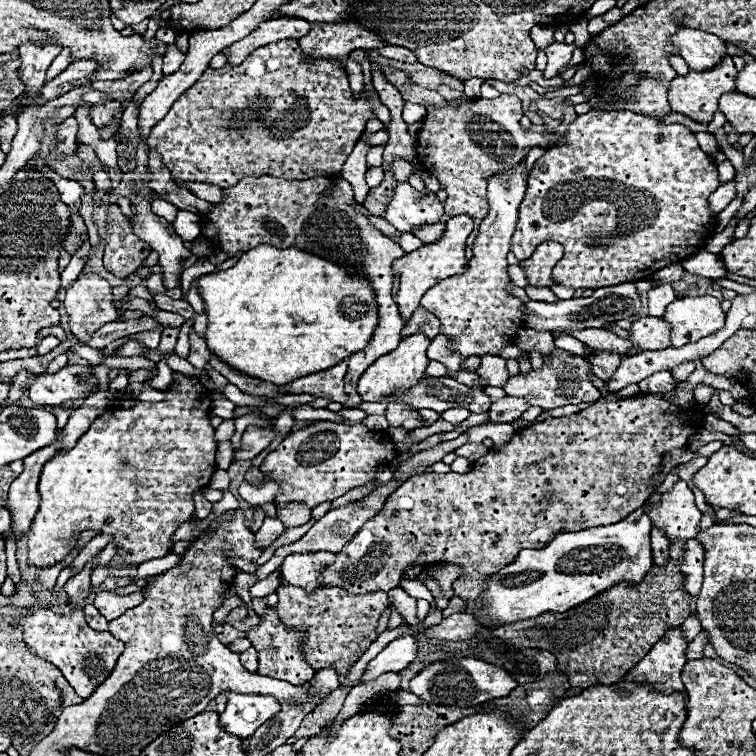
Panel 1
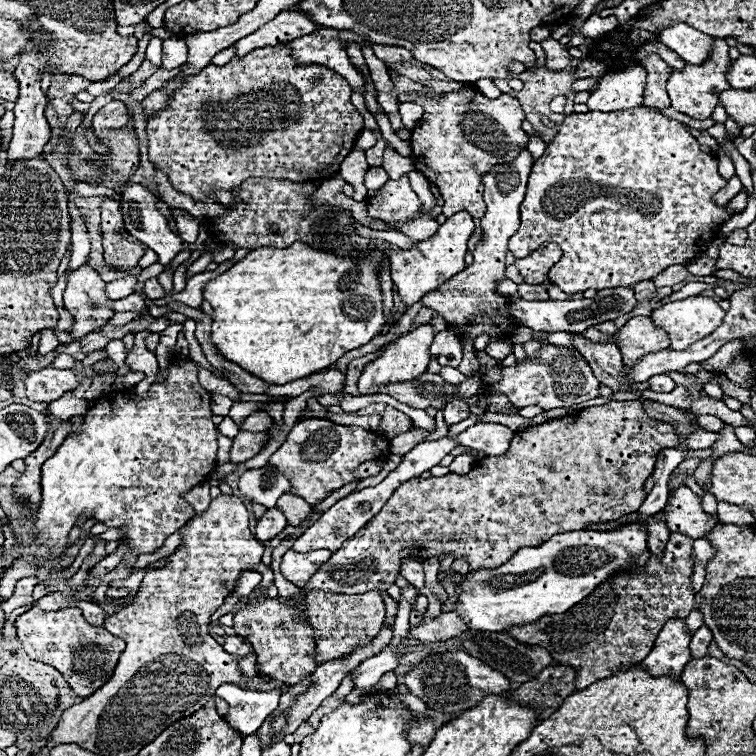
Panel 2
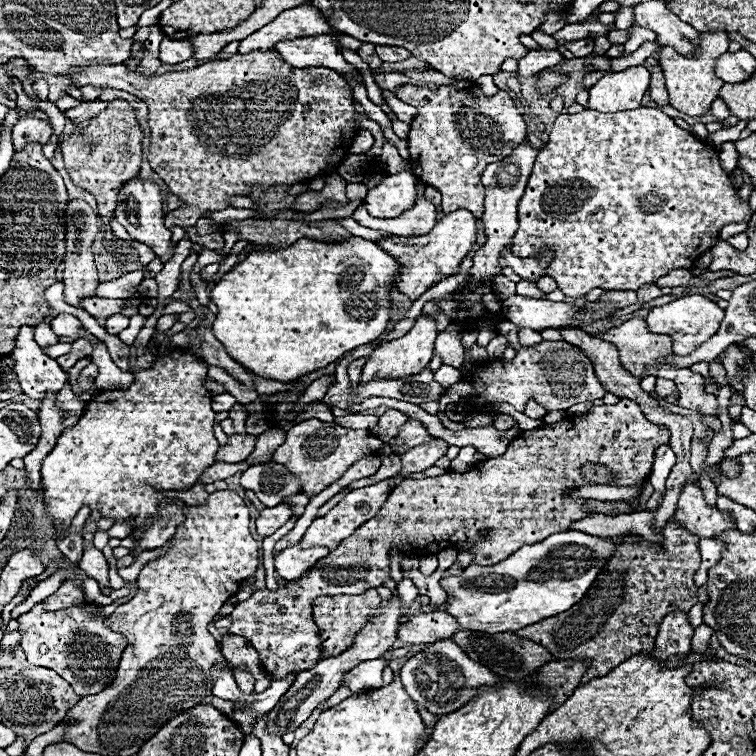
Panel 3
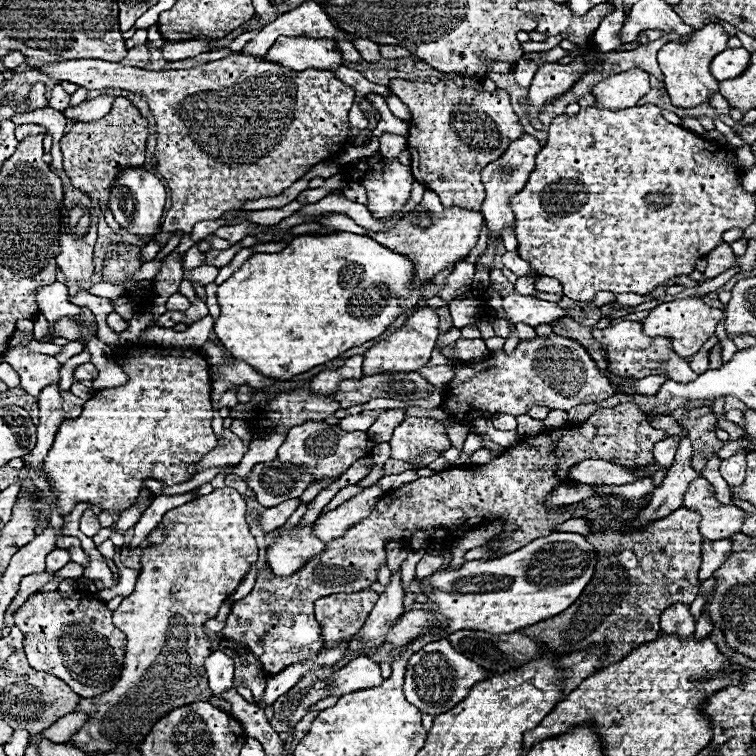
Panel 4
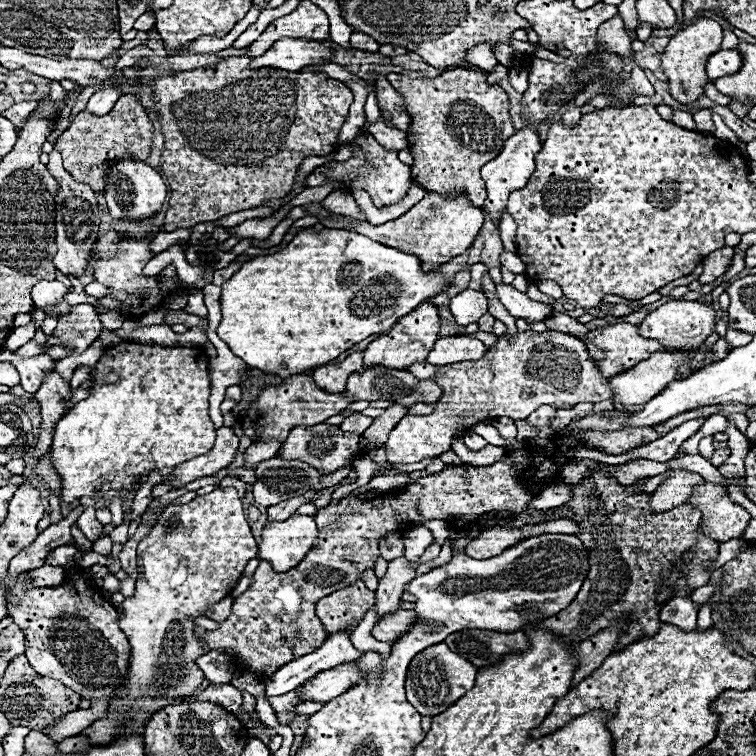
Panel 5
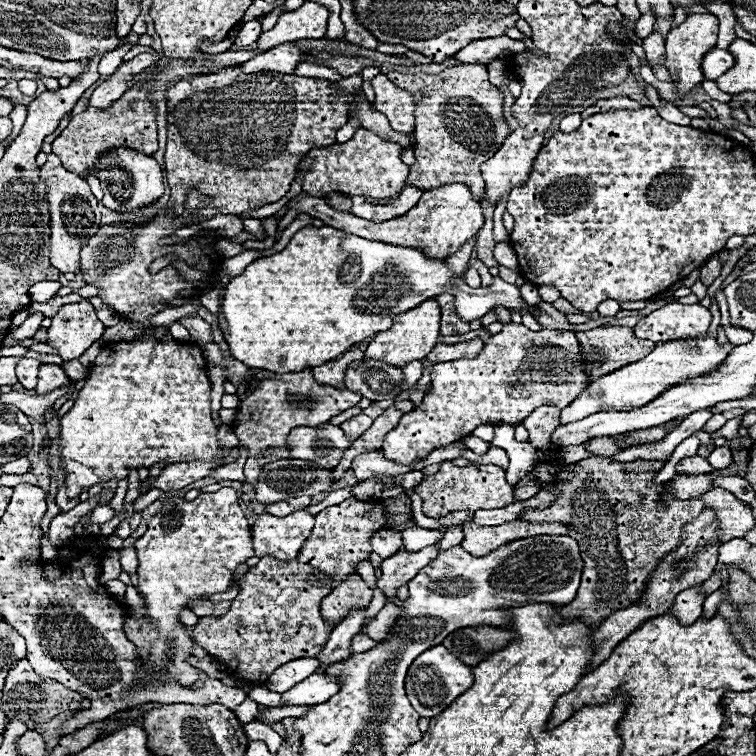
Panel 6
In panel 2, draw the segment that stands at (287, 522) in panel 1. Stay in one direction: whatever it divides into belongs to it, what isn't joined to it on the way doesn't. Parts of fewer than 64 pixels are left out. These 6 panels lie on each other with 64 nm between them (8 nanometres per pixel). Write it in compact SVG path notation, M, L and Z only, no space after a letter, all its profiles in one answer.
M292 494L280 496L276 508L282 510L288 526L300 526L310 516L310 514L306 514L306 512L310 512L310 506L304 502L304 498L298 498L298 496L292 496Z

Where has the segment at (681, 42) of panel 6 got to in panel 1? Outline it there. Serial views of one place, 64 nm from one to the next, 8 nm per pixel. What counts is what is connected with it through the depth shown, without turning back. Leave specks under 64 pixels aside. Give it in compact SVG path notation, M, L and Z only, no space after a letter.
M724 56L722 64L718 64L716 68L708 70L708 72L690 72L688 76L676 76L672 80L672 86L668 90L668 102L670 108L674 112L680 112L700 124L708 124L714 118L714 112L718 110L718 98L722 94L728 94L732 90L736 90L736 74L738 70L732 64L730 56Z

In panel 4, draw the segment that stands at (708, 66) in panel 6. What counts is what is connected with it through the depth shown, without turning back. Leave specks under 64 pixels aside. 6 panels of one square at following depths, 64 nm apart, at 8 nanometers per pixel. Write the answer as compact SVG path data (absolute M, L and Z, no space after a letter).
M728 48L712 60L710 72L716 80L728 80L728 78L736 78L736 76L744 74L744 70L748 66L750 66L750 52L748 50Z

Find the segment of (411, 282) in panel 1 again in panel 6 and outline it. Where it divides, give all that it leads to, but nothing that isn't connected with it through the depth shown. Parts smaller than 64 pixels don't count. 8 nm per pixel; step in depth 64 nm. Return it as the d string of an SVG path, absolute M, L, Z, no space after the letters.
M450 184L450 186L444 186L444 188L436 188L436 190L426 190L422 194L420 202L410 212L406 212L404 216L380 222L380 224L368 222L368 220L358 218L358 216L348 214L348 212L336 212L322 198L300 198L300 196L296 196L288 202L288 208L310 214L312 218L320 218L328 226L348 230L348 232L360 234L364 238L372 238L372 240L378 240L378 242L390 242L394 246L416 248L416 250L420 250L422 254L426 254L428 258L434 258L434 260L446 260L448 256L458 252L460 246L466 244L484 224L482 208L472 198L468 186L464 186L464 184Z

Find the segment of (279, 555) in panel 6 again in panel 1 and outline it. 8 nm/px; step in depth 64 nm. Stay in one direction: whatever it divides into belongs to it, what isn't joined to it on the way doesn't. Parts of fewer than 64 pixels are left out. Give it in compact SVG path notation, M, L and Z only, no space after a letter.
M312 552L312 554L290 554L284 558L284 564L280 568L282 580L288 586L304 588L306 594L314 594L320 584L320 574L334 562L336 554L332 552Z

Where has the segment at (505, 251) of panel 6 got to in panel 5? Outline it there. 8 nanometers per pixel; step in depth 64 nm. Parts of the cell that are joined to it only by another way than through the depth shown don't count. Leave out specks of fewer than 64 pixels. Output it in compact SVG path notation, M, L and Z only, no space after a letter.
M502 252L500 254L500 262L502 262L502 266L506 266L510 272L514 272L514 274L524 274L526 272L526 266L524 266L524 262L518 258L518 254L514 254L514 252Z

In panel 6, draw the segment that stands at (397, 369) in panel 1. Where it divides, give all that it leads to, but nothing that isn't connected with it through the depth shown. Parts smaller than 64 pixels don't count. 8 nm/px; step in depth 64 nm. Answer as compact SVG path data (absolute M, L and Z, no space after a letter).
M428 300L428 302L422 302L420 306L416 306L414 310L398 314L394 318L394 324L392 324L390 330L380 332L372 338L364 356L386 362L386 364L396 366L396 368L402 368L408 362L426 358L428 352L436 346L438 336L440 336L440 306L438 306L436 300Z

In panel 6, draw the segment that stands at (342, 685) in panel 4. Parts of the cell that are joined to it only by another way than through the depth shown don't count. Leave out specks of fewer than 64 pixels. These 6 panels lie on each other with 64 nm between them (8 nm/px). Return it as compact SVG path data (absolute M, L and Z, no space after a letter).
M312 674L304 682L296 684L292 690L282 694L282 700L288 706L298 704L324 704L340 690L340 682L328 674Z

